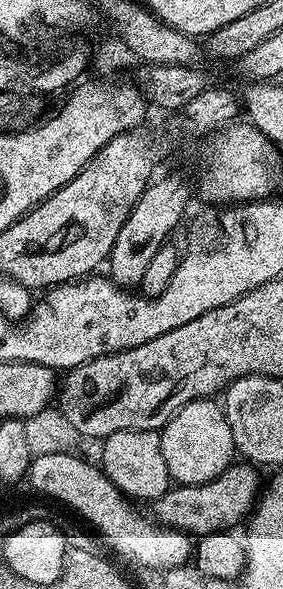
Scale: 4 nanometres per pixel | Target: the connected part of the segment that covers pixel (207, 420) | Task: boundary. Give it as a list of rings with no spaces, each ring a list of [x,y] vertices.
[[[214,399],[193,401],[166,420],[161,430],[160,451],[168,463],[171,482],[179,485],[203,485],[220,475],[235,460],[232,430],[223,406]]]

